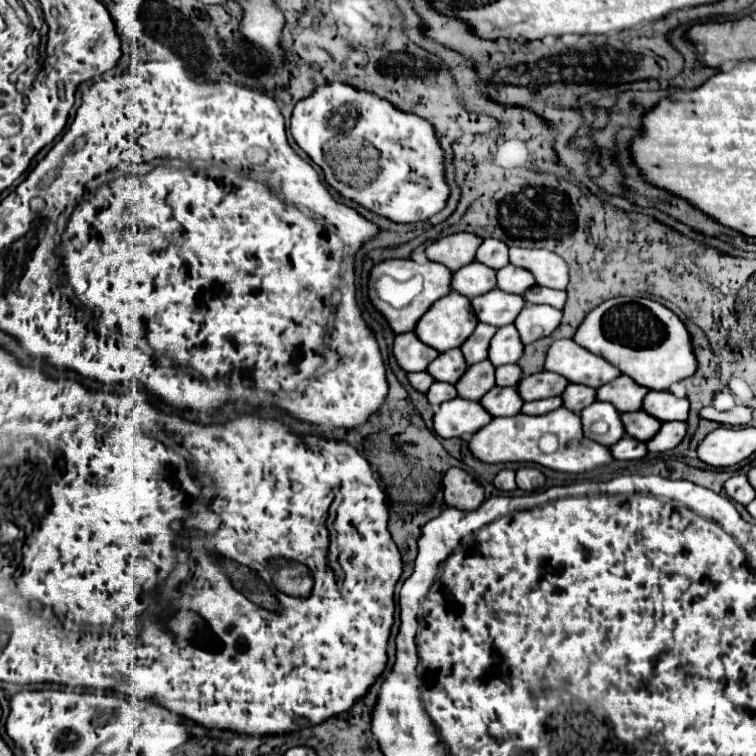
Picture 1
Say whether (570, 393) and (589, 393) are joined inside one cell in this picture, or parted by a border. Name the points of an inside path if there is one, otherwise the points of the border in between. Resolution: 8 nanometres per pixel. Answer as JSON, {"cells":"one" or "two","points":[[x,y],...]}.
{"cells":"one","points":[[579,396]]}

